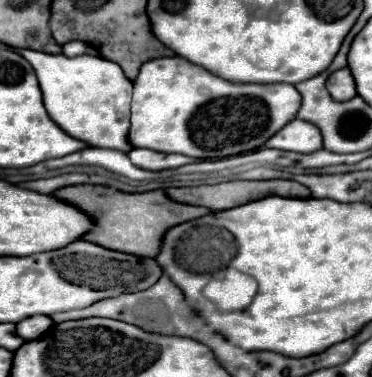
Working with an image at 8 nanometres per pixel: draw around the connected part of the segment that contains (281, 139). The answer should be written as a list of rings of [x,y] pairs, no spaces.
[[[295,118],[295,120],[291,120],[291,124],[281,128],[271,140],[267,140],[265,148],[277,148],[277,150],[307,154],[307,152],[315,152],[323,146],[321,146],[319,128]]]

